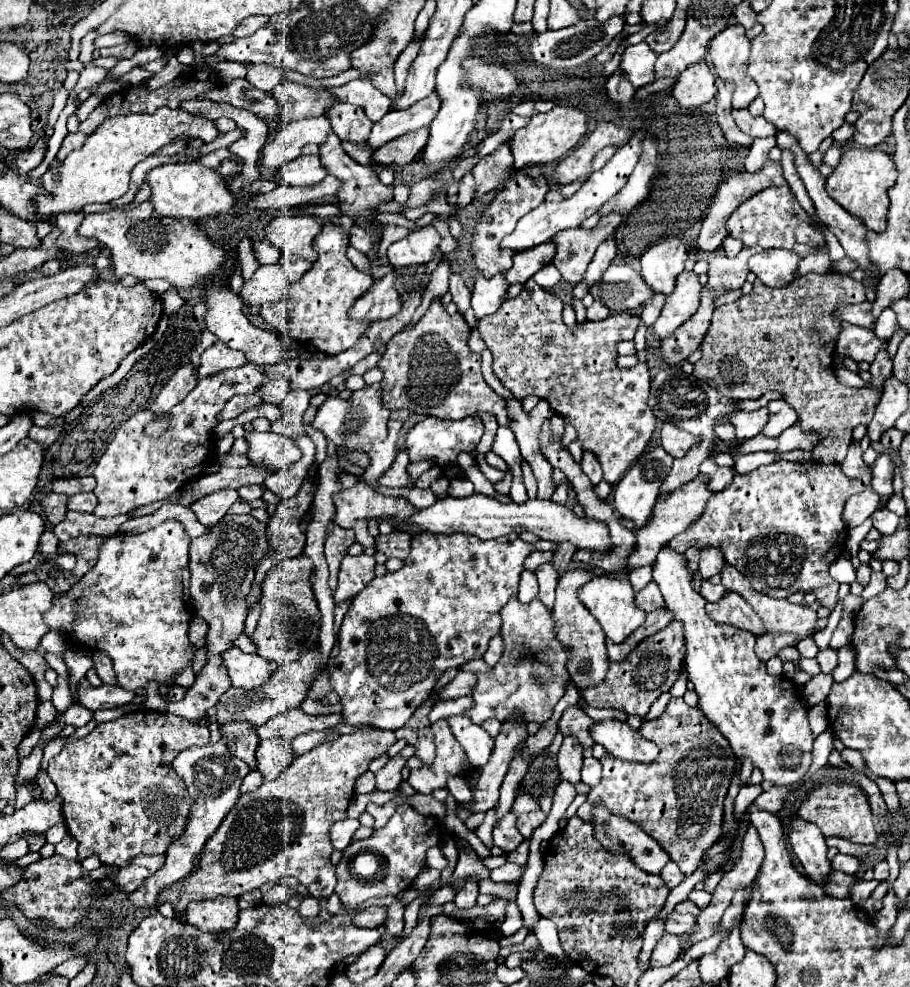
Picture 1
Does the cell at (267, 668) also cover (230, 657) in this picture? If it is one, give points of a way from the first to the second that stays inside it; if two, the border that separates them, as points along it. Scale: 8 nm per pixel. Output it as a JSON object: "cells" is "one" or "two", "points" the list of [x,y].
{"cells":"one","points":[[256,670]]}

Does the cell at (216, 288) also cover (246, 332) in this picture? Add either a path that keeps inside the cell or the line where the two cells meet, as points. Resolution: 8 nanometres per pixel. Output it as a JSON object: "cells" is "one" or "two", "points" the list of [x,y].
{"cells":"one","points":[[237,334]]}

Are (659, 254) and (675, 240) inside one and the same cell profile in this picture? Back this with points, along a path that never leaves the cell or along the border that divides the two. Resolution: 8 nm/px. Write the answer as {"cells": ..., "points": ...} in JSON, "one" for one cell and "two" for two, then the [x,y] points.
{"cells":"one","points":[[666,246]]}

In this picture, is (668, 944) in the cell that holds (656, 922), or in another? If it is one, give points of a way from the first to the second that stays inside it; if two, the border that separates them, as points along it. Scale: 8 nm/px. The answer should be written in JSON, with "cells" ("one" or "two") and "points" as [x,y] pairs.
{"cells":"two","points":[[650,968],[649,961],[653,949],[656,947],[656,944],[659,942],[659,939],[661,939],[661,937],[666,932]]}

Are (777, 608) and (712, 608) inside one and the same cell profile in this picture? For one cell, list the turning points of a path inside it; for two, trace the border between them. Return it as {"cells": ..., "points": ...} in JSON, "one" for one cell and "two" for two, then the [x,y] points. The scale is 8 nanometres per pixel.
{"cells":"two","points":[[726,590],[736,591],[753,608],[753,611],[755,611],[755,613],[761,618],[761,621],[764,625],[764,632],[756,636]]}

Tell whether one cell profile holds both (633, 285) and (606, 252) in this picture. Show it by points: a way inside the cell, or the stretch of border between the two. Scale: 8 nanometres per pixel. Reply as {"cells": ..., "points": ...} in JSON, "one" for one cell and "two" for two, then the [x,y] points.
{"cells":"two","points":[[590,288],[594,287],[597,283],[599,283],[601,277],[603,276],[603,273],[605,273],[605,271],[608,271],[610,264],[612,264]]}

